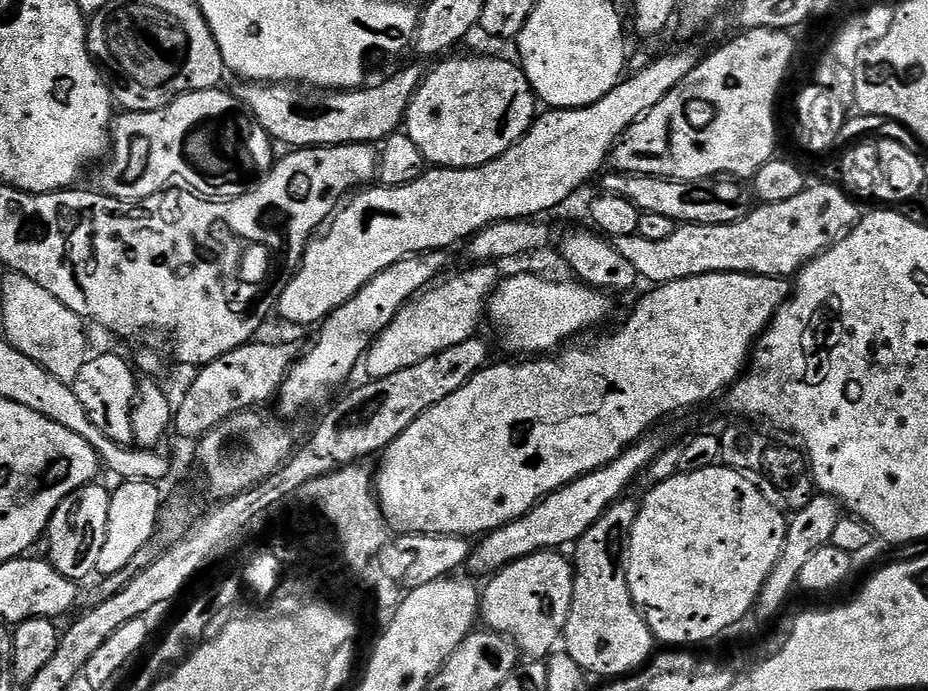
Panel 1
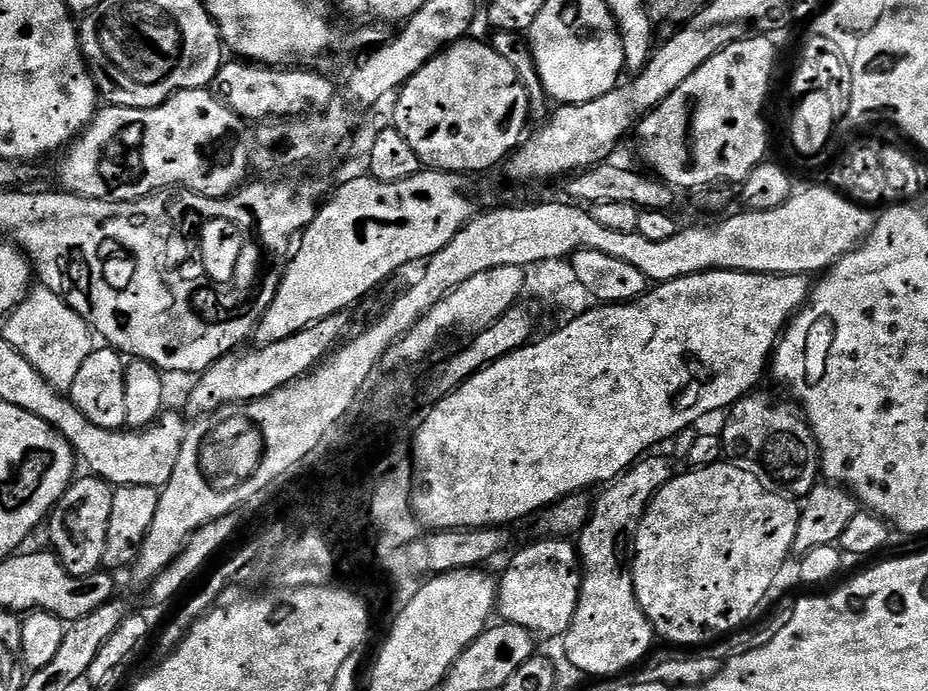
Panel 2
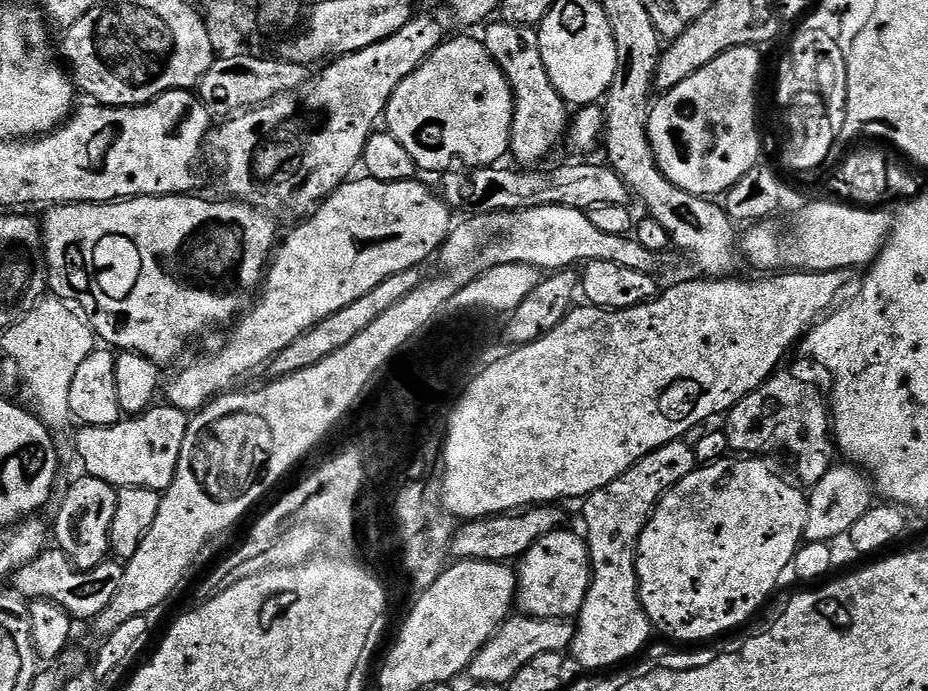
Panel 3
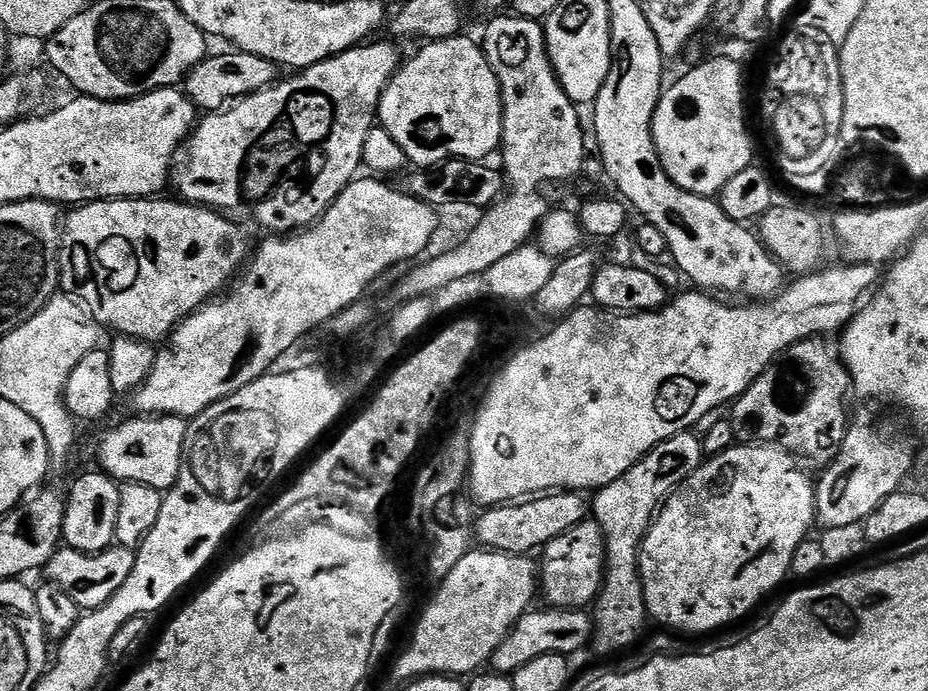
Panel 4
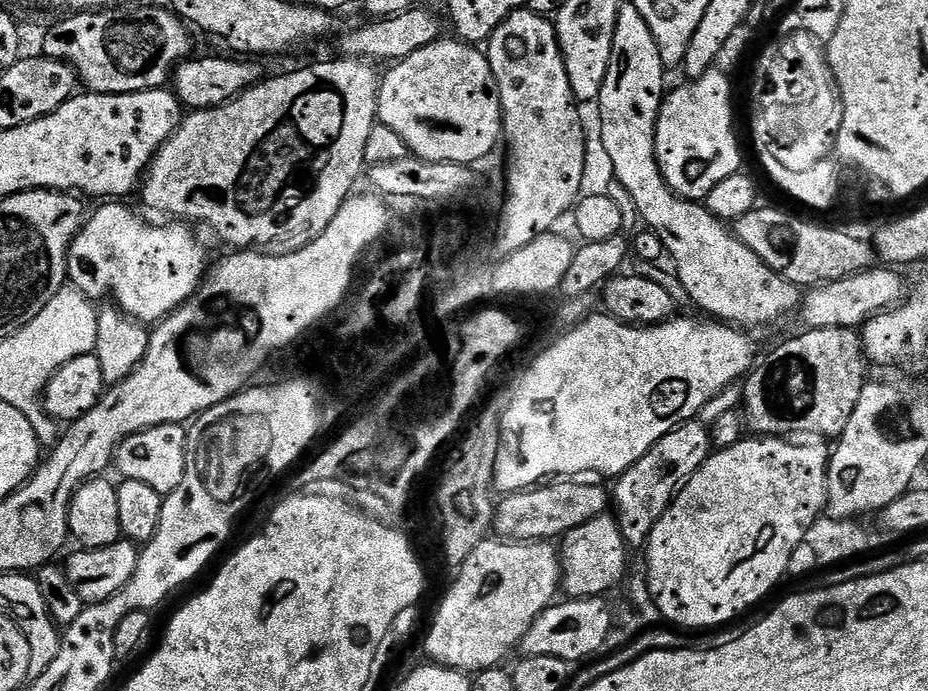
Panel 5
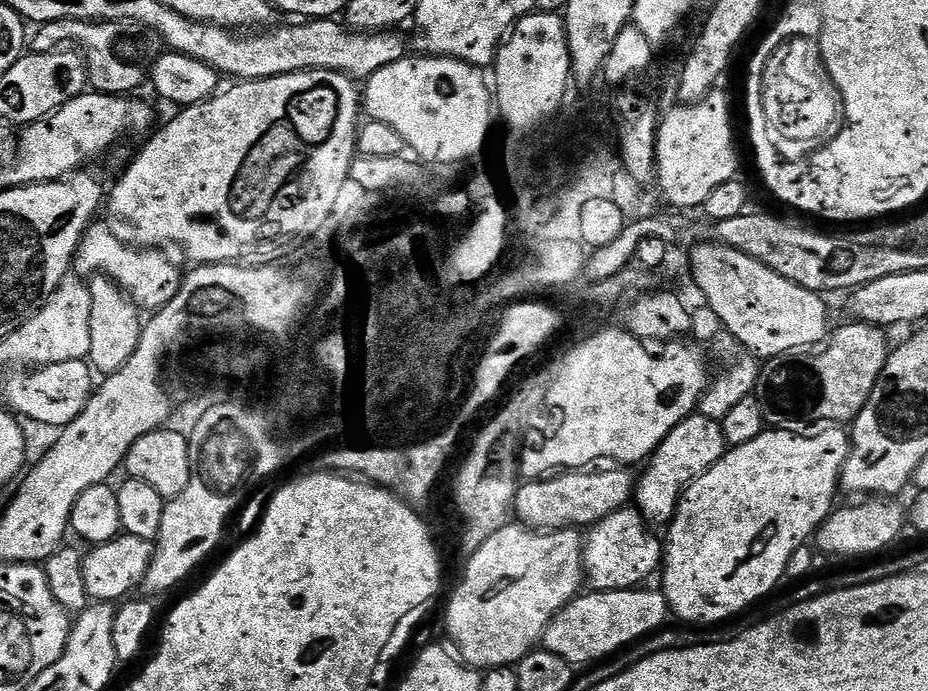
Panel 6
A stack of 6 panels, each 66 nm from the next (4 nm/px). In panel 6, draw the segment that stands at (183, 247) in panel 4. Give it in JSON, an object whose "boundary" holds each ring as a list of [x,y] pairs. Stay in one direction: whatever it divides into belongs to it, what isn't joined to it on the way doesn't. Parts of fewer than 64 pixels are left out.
{"boundary":[[[93,223],[84,233],[80,247],[76,249],[75,271],[84,278],[91,278],[97,274],[112,277],[117,286],[127,292],[128,297],[141,309],[163,308],[176,296],[182,272],[163,256],[163,251],[128,244],[123,244],[106,225]]]}

